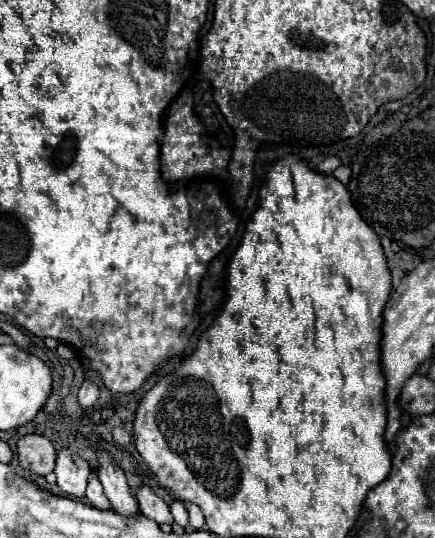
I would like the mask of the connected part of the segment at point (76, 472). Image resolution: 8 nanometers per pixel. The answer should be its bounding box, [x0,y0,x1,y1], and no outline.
[55,449,91,499]

